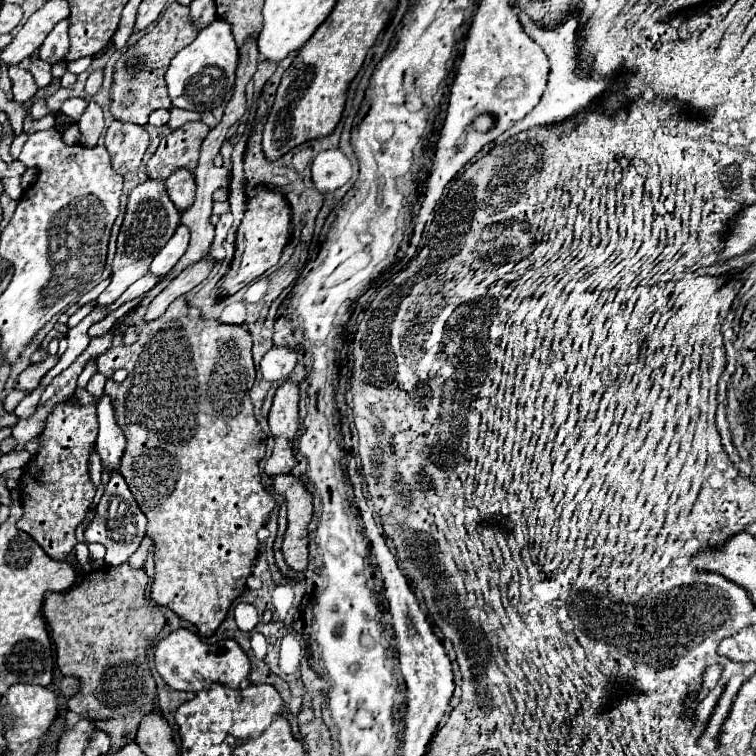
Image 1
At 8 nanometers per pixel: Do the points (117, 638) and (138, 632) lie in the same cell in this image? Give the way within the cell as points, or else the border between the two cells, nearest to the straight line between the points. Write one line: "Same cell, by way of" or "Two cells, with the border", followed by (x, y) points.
Same cell, by way of (134, 635)

